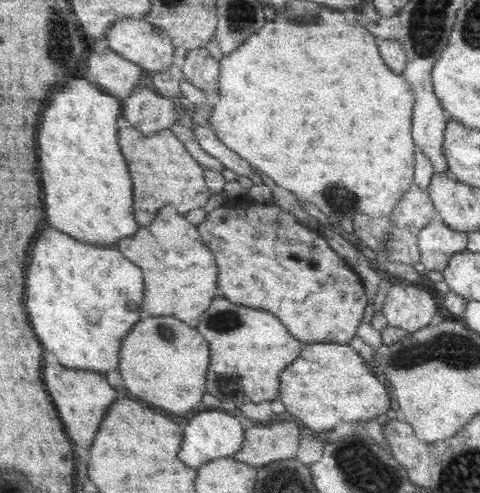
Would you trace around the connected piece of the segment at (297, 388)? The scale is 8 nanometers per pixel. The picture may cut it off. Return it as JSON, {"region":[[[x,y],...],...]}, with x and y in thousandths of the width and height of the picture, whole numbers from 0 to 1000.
{"region":[[[706,694],[646,696],[633,706],[629,722],[588,761],[588,809],[600,834],[629,850],[652,874],[694,874],[721,854],[760,858],[767,850],[783,850],[808,838],[821,805],[817,787],[794,761],[777,753],[733,700],[713,700]]]}

